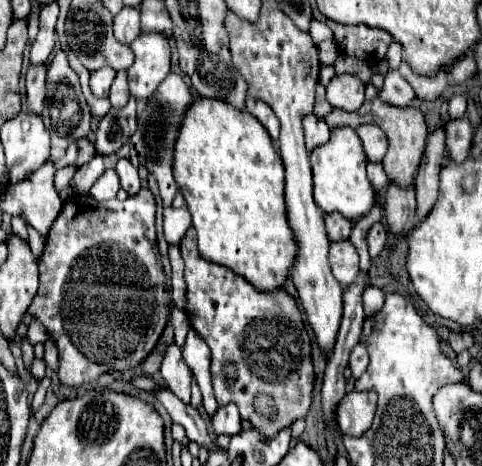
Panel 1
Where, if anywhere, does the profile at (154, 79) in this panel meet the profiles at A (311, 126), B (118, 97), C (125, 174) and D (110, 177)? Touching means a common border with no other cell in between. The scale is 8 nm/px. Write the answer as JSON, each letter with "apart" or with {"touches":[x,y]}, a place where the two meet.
{"A":"apart","B":{"touches":[128,84]},"C":"apart","D":"apart"}

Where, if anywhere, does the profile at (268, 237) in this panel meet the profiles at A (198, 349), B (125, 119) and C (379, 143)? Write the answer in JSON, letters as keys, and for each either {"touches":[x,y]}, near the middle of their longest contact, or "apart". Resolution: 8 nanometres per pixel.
{"A":"apart","B":"apart","C":"apart"}

